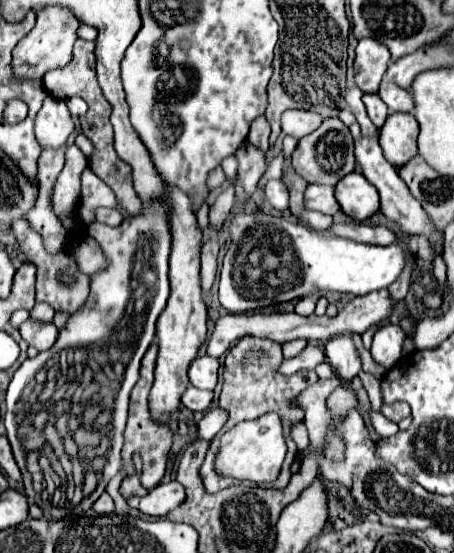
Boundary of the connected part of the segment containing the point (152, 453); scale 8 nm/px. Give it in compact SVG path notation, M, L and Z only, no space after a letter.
M153 343L149 349L147 349L147 355L143 357L143 363L141 363L141 379L139 383L133 387L131 391L131 405L129 405L129 421L127 421L127 429L123 433L125 437L125 445L123 445L122 455L125 462L121 471L115 475L109 485L107 485L107 493L113 497L115 501L115 513L119 515L127 515L127 501L121 497L119 487L124 478L124 472L132 468L133 453L139 453L143 457L143 473L141 473L141 483L143 487L155 487L163 473L165 473L165 465L167 465L167 453L171 449L171 443L173 443L173 437L171 437L171 429L169 427L157 427L157 423L151 423L151 417L149 417L149 405L147 405L147 397L149 397L149 391L151 391L151 385L153 385L153 371L155 371L155 359L157 359L157 345Z

